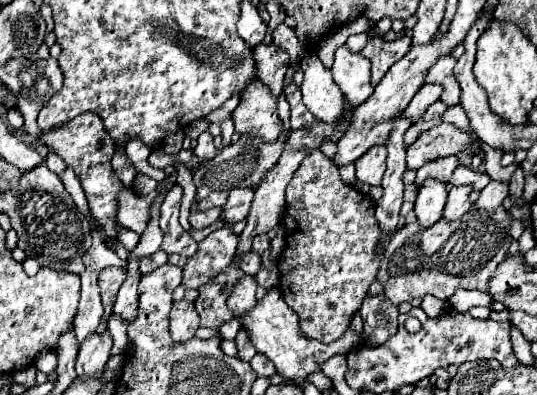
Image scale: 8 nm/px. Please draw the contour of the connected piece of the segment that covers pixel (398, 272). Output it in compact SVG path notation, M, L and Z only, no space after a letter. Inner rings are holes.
M502 206L496 212L476 212L472 208L460 220L438 220L430 228L420 228L416 222L404 226L394 234L378 272L384 296L394 306L400 306L426 294L446 300L458 288L488 292L488 276L504 258L512 240L508 230L510 216Z

